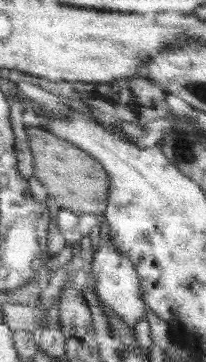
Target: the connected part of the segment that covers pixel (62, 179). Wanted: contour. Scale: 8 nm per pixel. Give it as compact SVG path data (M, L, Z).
M26 128L29 145L34 155L34 176L45 186L48 196L61 209L71 210L75 215L100 215L109 206L110 175L90 153L77 148L71 141L63 140L47 129Z

